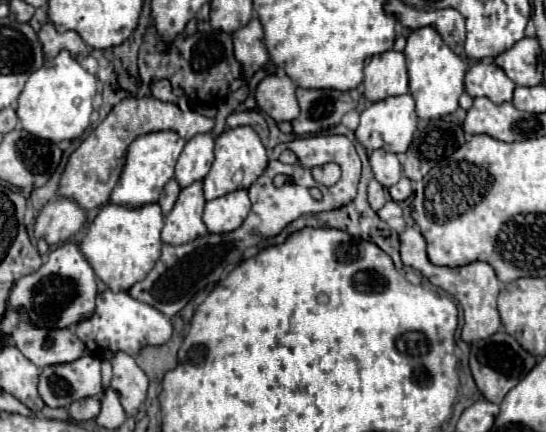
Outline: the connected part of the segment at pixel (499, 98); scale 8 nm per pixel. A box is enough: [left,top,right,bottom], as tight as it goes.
[465,60,515,104]

